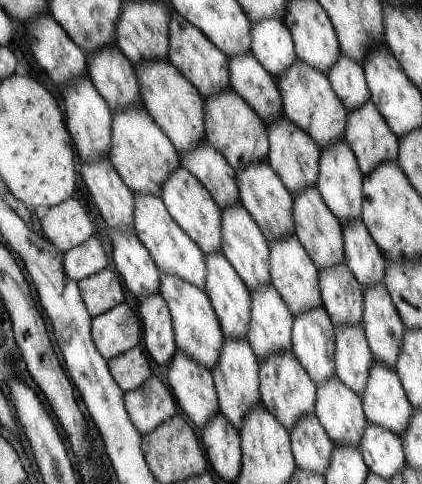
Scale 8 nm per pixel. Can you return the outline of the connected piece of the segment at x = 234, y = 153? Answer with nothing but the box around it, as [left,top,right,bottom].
[204,88,270,171]

